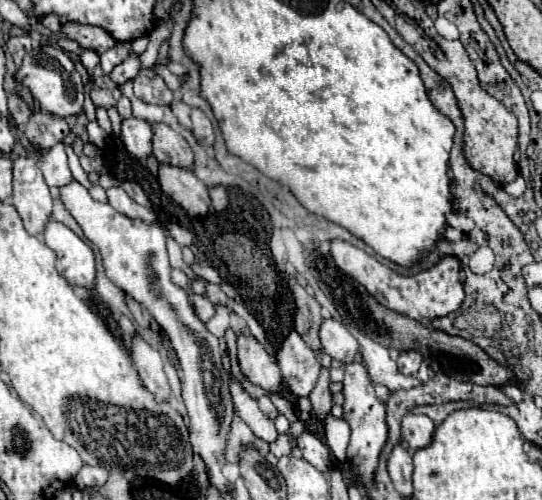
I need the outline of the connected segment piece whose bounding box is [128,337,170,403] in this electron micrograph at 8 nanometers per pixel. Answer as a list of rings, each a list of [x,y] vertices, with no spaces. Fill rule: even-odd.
[[[134,337],[128,347],[144,387],[156,397],[156,401],[170,401],[170,385],[164,375],[160,353],[150,347],[142,337]]]

